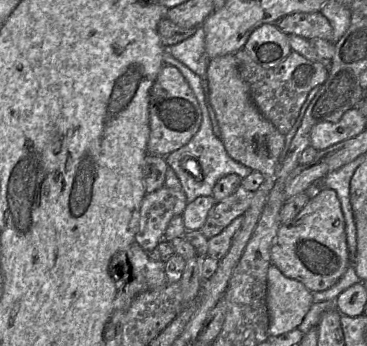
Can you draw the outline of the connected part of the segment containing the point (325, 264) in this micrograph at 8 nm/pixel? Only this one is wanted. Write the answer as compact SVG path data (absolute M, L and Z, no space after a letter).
M322 188L292 220L279 226L270 261L286 277L298 280L311 292L326 290L340 279L351 263L345 219L336 191Z

